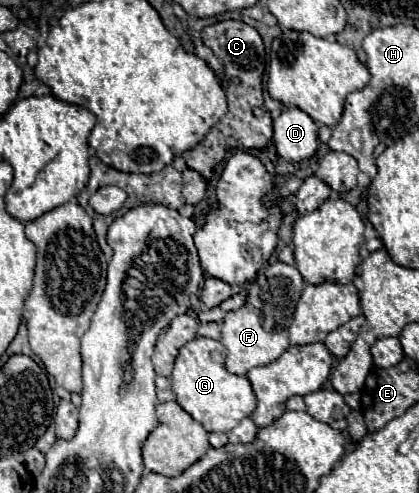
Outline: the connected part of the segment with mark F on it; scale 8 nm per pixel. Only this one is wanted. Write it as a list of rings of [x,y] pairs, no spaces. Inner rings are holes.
[[[271,259],[267,265],[263,265],[263,269],[257,273],[255,281],[249,285],[249,297],[247,303],[237,309],[237,311],[229,311],[223,319],[223,329],[221,329],[221,343],[227,349],[227,361],[225,361],[225,369],[233,375],[247,375],[249,369],[253,367],[263,367],[269,365],[273,361],[279,359],[279,355],[289,347],[289,325],[293,321],[293,311],[295,305],[301,297],[303,291],[303,277],[301,273],[293,267],[293,265],[285,265],[279,259]]]

